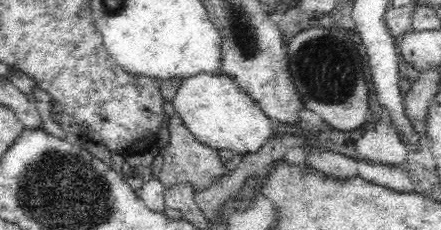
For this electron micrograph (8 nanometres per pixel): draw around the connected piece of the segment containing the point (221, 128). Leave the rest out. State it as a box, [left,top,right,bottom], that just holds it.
[172,73,272,161]

